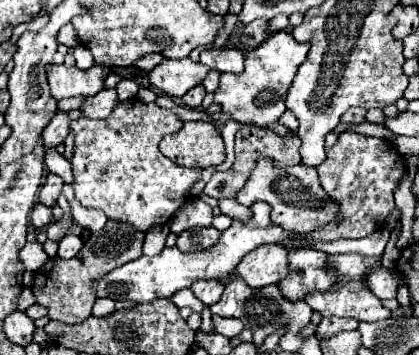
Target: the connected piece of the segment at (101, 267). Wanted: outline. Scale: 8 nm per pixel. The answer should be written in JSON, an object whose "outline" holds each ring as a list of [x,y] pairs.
{"outline":[[[108,221],[102,233],[92,235],[84,247],[80,249],[80,255],[72,259],[60,259],[52,257],[48,259],[42,269],[34,273],[32,291],[36,297],[36,303],[44,305],[48,309],[48,317],[64,323],[80,323],[92,315],[92,305],[96,301],[96,295],[92,295],[92,283],[100,279],[100,275],[106,275],[108,271],[136,259],[142,255],[142,239],[144,233],[136,231],[128,223],[120,221]]]}

